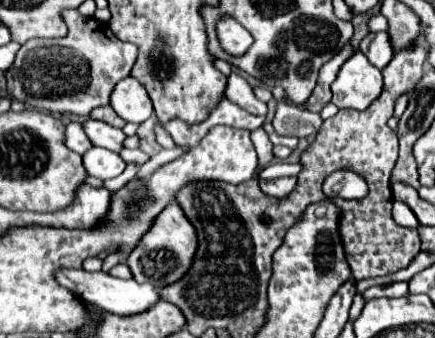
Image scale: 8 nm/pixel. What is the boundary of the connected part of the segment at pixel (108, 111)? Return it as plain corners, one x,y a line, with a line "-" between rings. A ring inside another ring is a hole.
104,105
104,107
94,109
94,111
90,113
90,119
98,119
98,121
104,121
104,123
114,125
114,127
120,127
120,129
126,125
126,121
124,121
122,117
118,117
110,105

